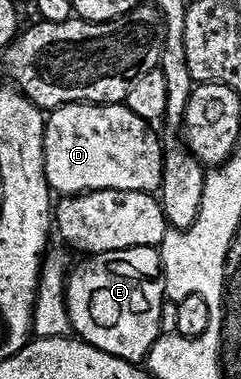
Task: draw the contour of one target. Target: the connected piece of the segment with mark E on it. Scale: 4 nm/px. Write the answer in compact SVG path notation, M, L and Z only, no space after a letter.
M156 246L123 248L115 252L94 254L84 260L86 262L78 270L76 267L75 273L67 282L65 303L72 333L82 342L90 342L95 348L111 356L119 356L128 362L140 363L148 359L150 348L162 333L160 328L161 306L167 301L160 249Z

